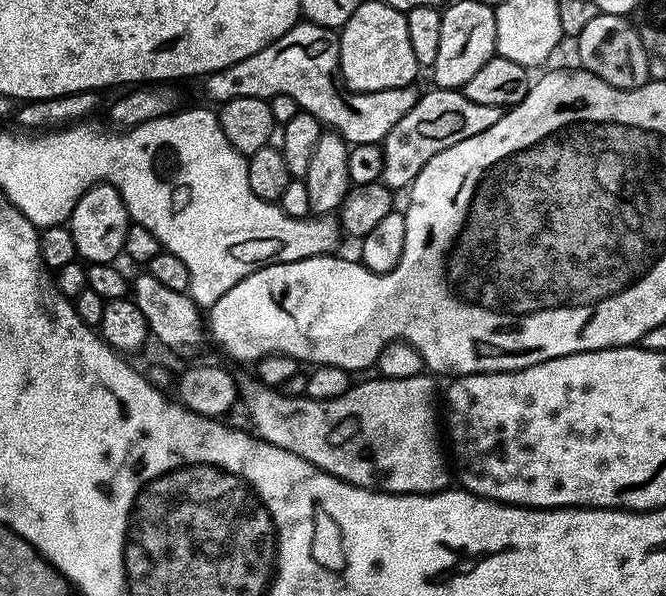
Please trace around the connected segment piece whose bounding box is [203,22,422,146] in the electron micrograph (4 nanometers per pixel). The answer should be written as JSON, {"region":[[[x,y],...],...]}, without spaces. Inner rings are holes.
{"region":[[[298,22],[282,38],[278,38],[270,46],[258,50],[258,54],[250,54],[250,58],[242,58],[242,62],[234,62],[234,66],[226,66],[222,70],[212,72],[203,81],[204,92],[219,106],[234,98],[258,98],[271,100],[278,94],[290,94],[302,112],[311,116],[325,129],[339,134],[349,146],[353,144],[380,144],[398,126],[398,121],[410,114],[422,95],[416,86],[395,88],[394,90],[378,90],[377,92],[354,92],[345,88],[340,79],[340,37],[333,29],[323,28],[317,24]]]}

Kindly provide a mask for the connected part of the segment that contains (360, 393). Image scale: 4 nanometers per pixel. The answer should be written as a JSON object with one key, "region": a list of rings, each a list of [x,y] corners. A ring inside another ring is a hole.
{"region":[[[421,374],[419,376],[415,376],[414,378],[398,378],[397,380],[385,380],[383,378],[375,378],[376,380],[364,380],[361,382],[353,383],[351,388],[346,390],[346,394],[342,394],[338,398],[334,398],[333,400],[311,400],[310,397],[305,396],[303,394],[297,394],[297,396],[283,396],[283,391],[277,390],[272,386],[256,386],[256,389],[253,390],[252,393],[248,396],[248,416],[252,419],[251,427],[254,429],[255,435],[259,436],[261,440],[265,440],[266,442],[270,442],[274,446],[278,446],[282,450],[290,450],[290,454],[298,454],[298,458],[306,458],[306,462],[310,462],[314,466],[318,466],[324,472],[329,472],[332,476],[337,476],[339,480],[344,480],[347,484],[353,484],[354,486],[358,486],[359,488],[371,488],[374,492],[442,492],[445,491],[449,487],[450,481],[448,481],[448,472],[450,476],[450,468],[444,465],[444,456],[446,460],[446,452],[440,449],[440,440],[442,444],[442,432],[436,429],[436,384],[431,375]]]}

